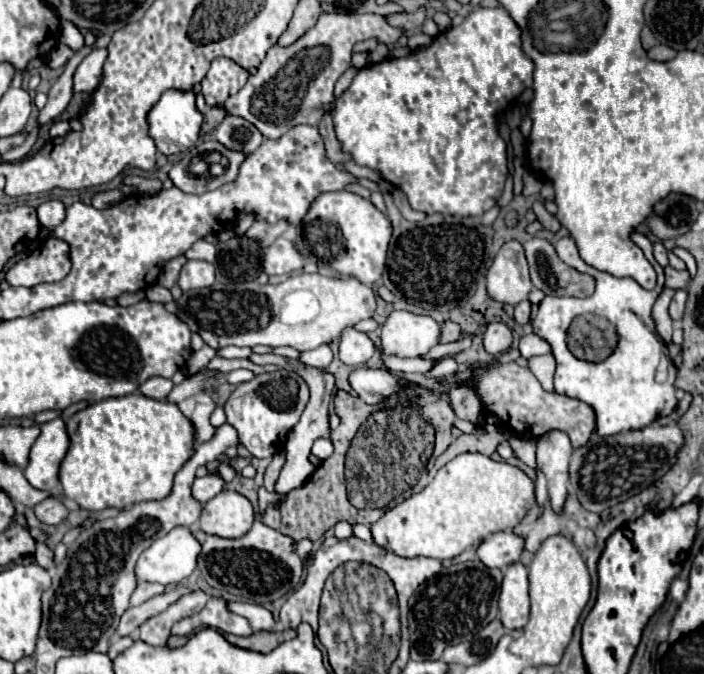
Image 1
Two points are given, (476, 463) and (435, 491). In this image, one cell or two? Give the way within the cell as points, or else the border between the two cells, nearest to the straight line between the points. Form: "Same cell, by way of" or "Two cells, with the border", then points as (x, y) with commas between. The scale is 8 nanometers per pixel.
Same cell, by way of (453, 477)

